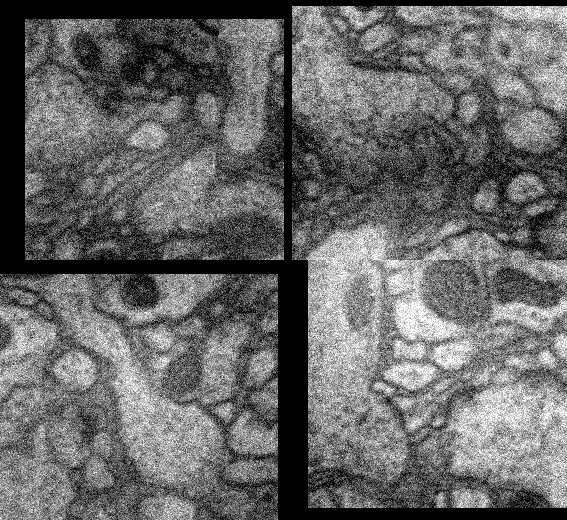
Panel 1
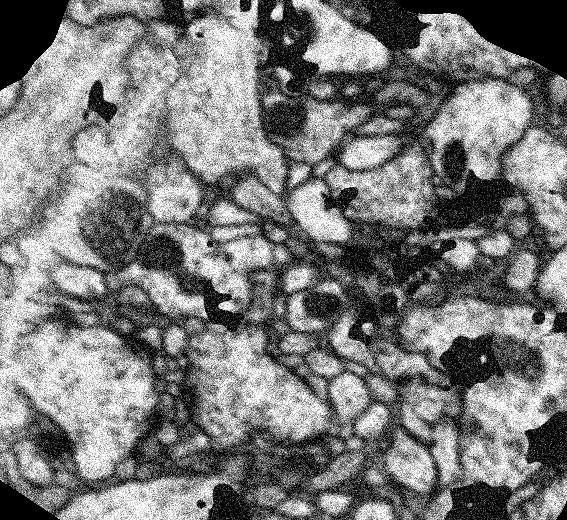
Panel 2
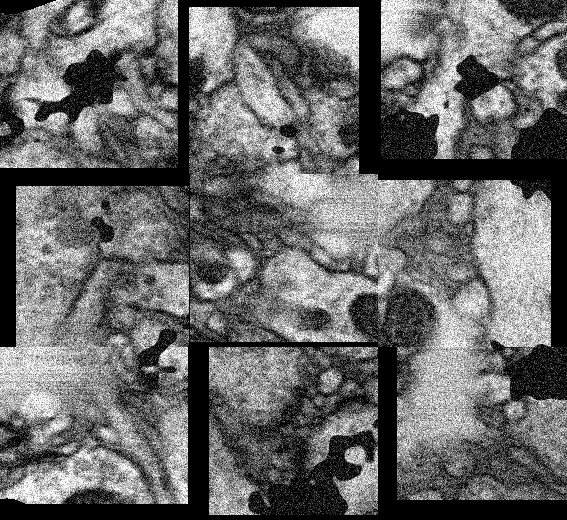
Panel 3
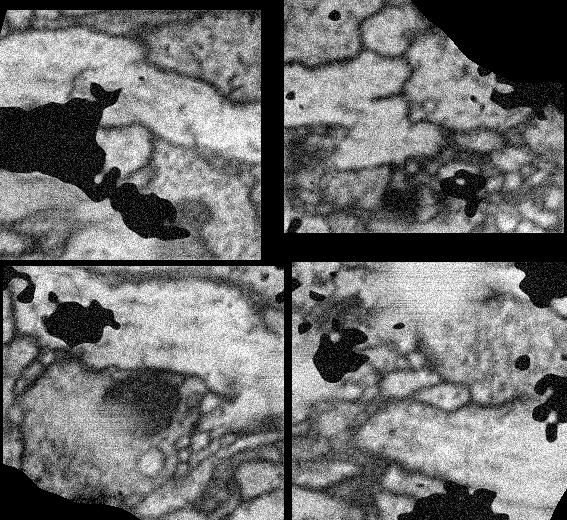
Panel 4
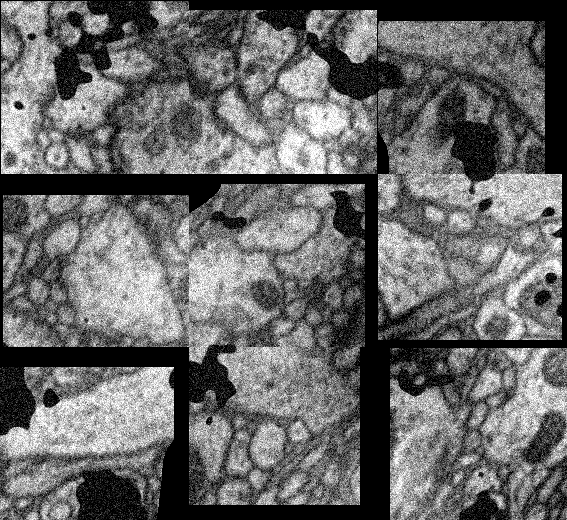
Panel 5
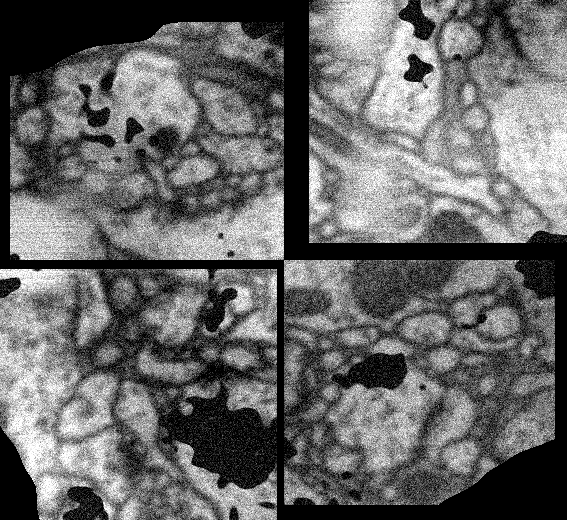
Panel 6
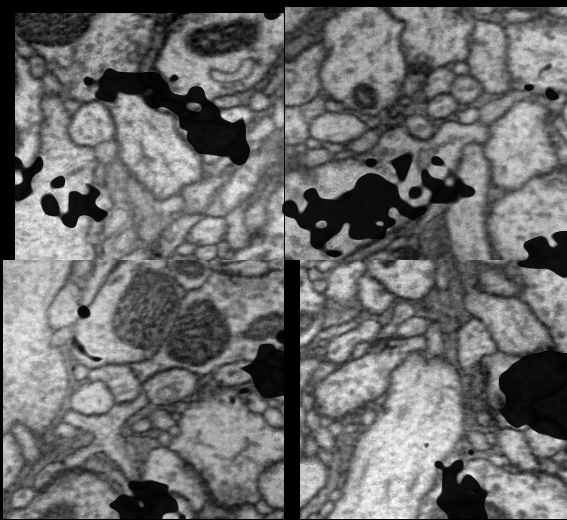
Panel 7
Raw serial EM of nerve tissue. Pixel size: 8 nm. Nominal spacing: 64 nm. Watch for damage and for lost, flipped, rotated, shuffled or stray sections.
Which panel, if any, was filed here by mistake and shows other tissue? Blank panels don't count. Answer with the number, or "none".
4

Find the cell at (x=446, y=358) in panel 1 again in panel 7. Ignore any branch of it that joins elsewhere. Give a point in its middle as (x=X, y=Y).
(x=169, y=387)

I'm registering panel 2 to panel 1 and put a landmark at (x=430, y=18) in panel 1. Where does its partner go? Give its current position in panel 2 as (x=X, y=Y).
(x=358, y=358)

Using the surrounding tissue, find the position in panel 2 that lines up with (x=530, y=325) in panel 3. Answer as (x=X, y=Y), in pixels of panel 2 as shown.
(x=23, y=135)

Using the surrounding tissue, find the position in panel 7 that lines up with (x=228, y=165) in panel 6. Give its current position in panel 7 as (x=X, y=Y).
(x=310, y=135)

